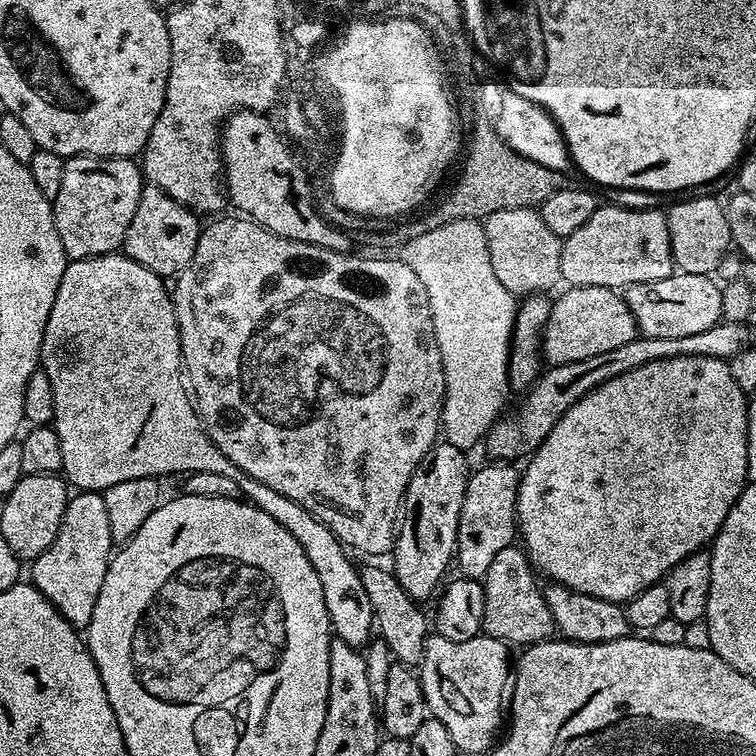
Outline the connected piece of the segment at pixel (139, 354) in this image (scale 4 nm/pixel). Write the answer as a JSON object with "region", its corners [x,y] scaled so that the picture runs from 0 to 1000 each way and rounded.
{"region":[[[159,331],[90,345],[82,373],[77,373],[77,389],[71,389],[71,405],[66,405],[66,421],[61,421],[53,464],[53,487],[71,516],[71,565],[77,585],[82,585],[82,624],[89,639],[101,648],[136,652],[139,646],[156,643],[156,638],[172,638],[172,632],[218,632],[231,624],[276,624],[304,632],[327,665],[354,680],[394,714],[426,772],[440,840],[466,857],[483,856],[495,833],[492,808],[472,750],[460,741],[450,714],[402,671],[315,622],[280,589],[241,507],[235,426],[224,377],[217,376],[218,366],[193,357]]]}

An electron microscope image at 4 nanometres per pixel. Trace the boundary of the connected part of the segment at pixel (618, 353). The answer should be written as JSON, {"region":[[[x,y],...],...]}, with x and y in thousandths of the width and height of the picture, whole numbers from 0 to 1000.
{"region":[[[951,426],[939,437],[929,437],[929,442],[911,442],[909,447],[860,447],[843,442],[833,452],[813,463],[802,463],[802,468],[786,468],[786,474],[770,474],[770,479],[721,485],[702,513],[692,520],[693,530],[688,534],[688,546],[684,550],[663,549],[640,578],[639,591],[646,591],[646,598],[651,602],[647,604],[652,610],[687,610],[688,602],[692,604],[700,595],[713,593],[722,574],[734,563],[735,554],[754,537],[759,537],[759,532],[765,532],[791,511],[807,505],[807,500],[817,500],[817,495],[828,495],[833,489],[841,489],[844,484],[854,484],[854,479],[898,471],[943,471],[964,478],[970,468],[980,466],[991,454],[989,439],[984,434],[987,433],[983,427]]]}

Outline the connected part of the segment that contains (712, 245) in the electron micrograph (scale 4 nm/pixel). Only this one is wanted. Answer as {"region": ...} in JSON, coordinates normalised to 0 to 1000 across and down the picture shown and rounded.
{"region":[[[921,259],[917,265],[905,265],[882,276],[881,284],[890,351],[898,358],[913,362],[934,365],[946,361],[958,339],[964,337],[968,323],[966,294],[960,294],[958,270],[942,259]]]}

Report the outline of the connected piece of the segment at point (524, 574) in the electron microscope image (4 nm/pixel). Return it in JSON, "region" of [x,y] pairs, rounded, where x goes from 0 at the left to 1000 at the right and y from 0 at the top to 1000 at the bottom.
{"region":[[[673,722],[659,728],[648,754],[638,765],[640,774],[640,811],[636,832],[639,840],[663,847],[673,854],[697,854],[714,852],[737,835],[738,827],[730,817],[730,803],[720,795],[716,774],[709,774],[704,749],[693,728],[685,722]]]}

